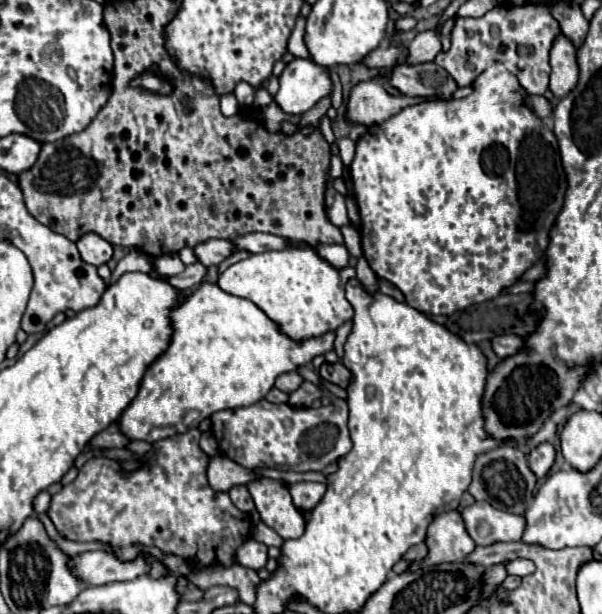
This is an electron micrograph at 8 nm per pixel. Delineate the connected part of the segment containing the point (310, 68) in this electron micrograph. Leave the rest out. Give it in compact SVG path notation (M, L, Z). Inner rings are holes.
M294 57L280 75L280 89L274 99L284 113L302 115L330 93L332 79L328 69L312 59Z

